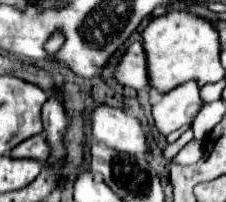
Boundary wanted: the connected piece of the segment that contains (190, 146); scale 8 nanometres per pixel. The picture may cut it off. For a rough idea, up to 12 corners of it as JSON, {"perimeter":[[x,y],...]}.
{"perimeter":[[193,139],[174,162],[196,164],[203,157],[203,141]]}

